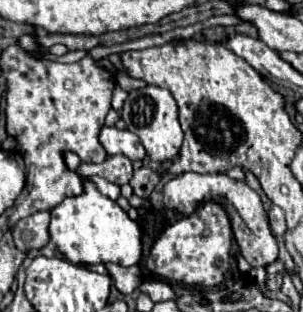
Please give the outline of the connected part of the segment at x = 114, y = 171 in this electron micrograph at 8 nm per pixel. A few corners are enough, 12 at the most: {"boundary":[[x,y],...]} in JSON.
{"boundary":[[109,155],[99,165],[81,163],[77,175],[101,175],[115,185],[131,181],[125,155]]}

